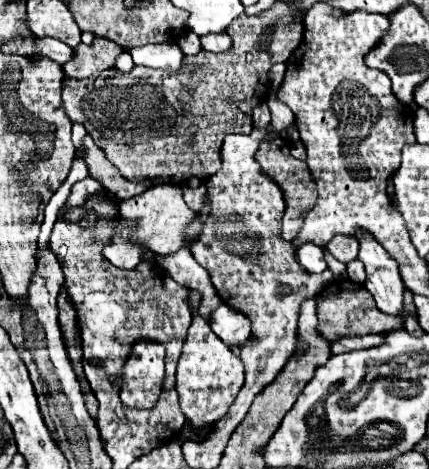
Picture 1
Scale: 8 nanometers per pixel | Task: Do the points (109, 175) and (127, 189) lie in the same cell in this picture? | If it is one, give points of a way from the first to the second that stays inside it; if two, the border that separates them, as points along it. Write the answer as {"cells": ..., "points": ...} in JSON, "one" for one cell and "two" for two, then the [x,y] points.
{"cells":"one","points":[[111,184]]}

